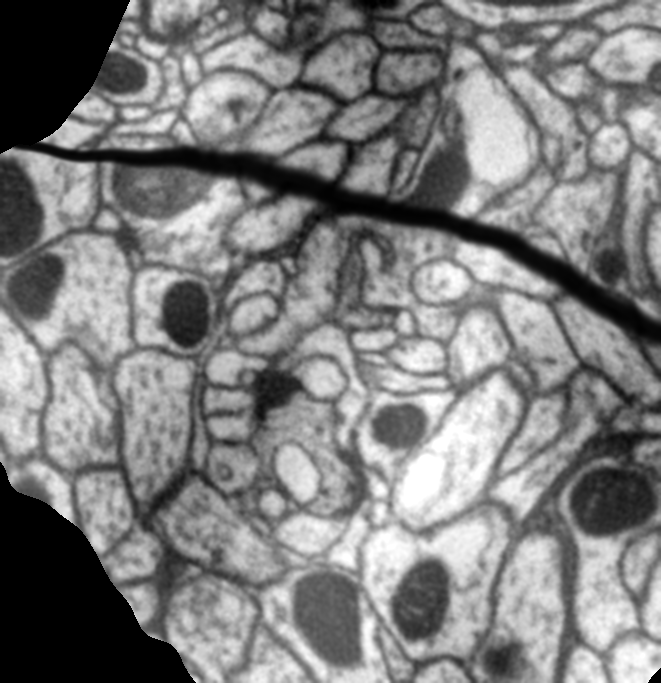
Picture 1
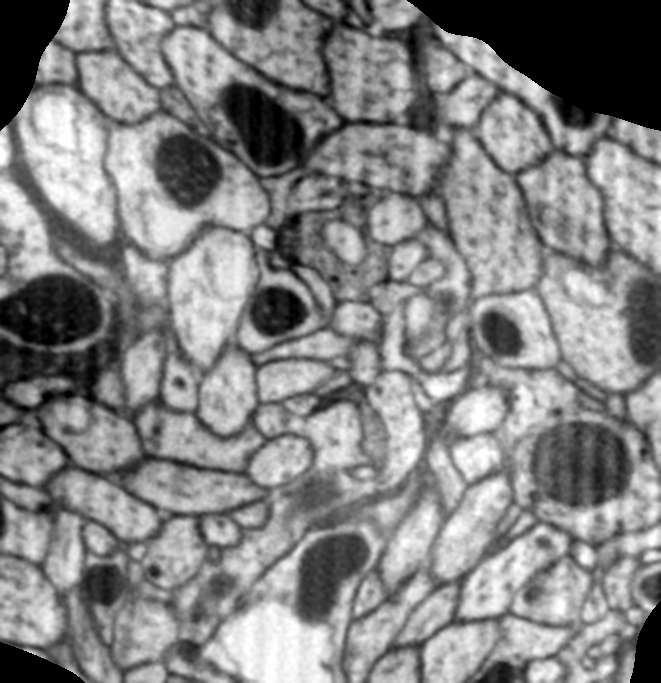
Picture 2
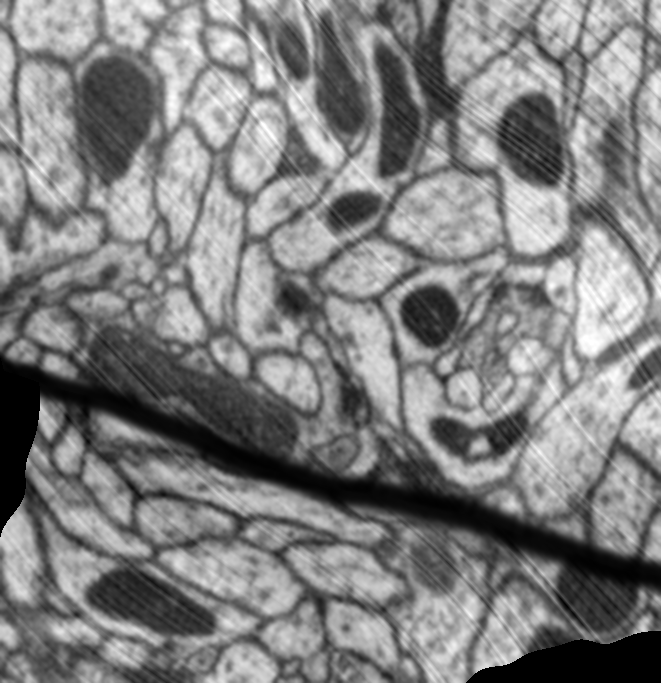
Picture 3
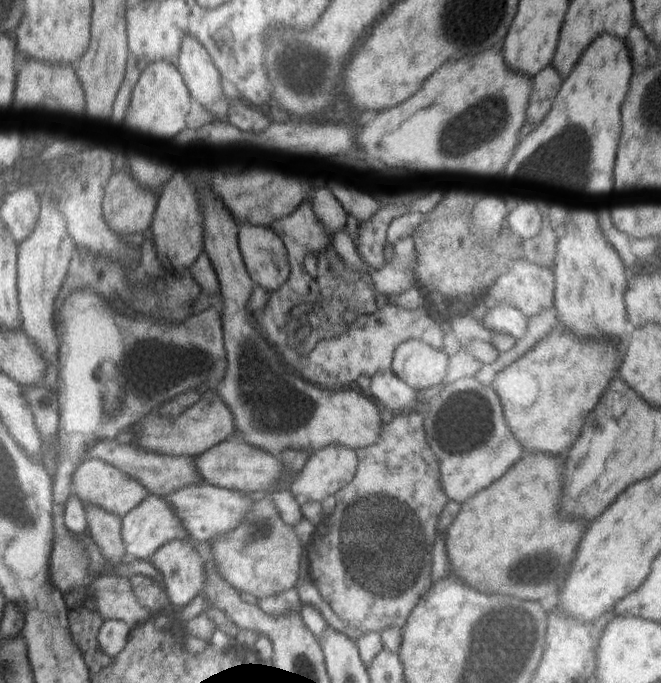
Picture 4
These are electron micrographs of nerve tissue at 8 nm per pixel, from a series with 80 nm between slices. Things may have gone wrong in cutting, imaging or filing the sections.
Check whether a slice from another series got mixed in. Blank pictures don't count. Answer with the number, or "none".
none

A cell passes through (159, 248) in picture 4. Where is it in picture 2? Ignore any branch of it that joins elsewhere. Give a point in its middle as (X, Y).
(221, 530)

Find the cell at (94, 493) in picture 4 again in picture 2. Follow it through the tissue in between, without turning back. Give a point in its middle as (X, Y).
(397, 674)

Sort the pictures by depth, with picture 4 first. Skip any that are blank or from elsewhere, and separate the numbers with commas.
4, 1, 2, 3

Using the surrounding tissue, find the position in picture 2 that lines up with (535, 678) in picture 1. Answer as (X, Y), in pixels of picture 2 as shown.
(43, 129)

